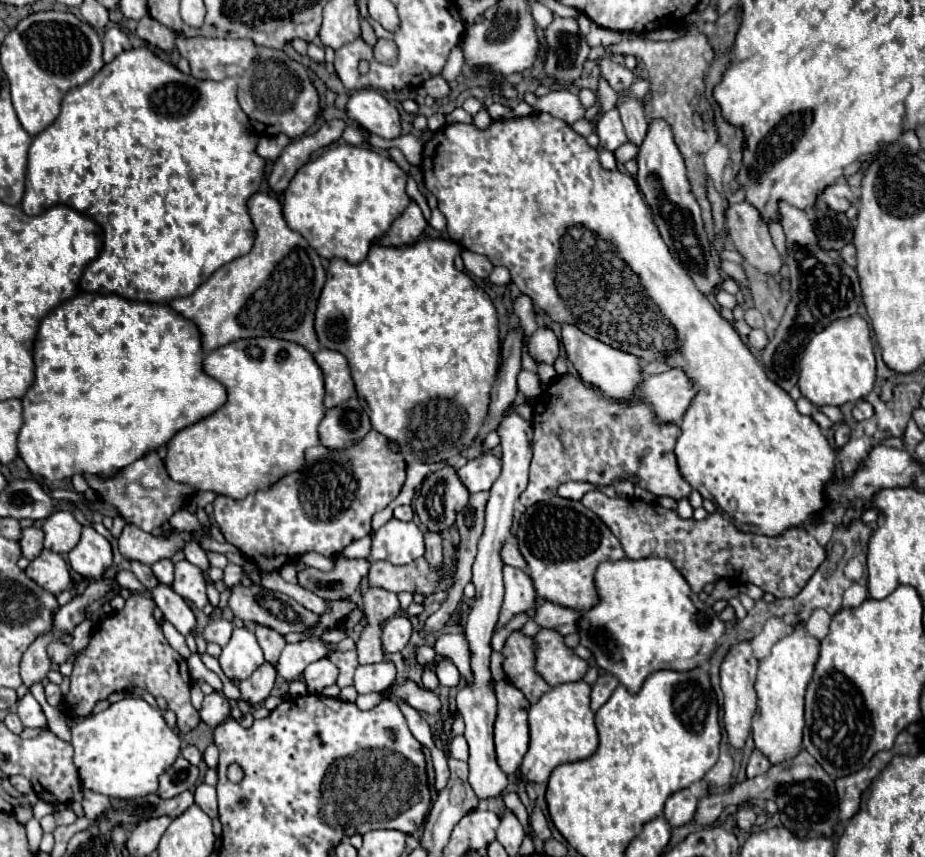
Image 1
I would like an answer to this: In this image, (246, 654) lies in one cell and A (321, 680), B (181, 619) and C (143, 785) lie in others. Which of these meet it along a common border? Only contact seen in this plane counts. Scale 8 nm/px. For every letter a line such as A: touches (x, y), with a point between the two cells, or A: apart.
A: apart
B: apart
C: apart

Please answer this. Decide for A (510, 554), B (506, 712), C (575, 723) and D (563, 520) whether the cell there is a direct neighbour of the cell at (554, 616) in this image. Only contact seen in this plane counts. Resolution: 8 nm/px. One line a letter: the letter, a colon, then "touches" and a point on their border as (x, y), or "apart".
A: apart
B: apart
C: apart
D: touches (562, 605)

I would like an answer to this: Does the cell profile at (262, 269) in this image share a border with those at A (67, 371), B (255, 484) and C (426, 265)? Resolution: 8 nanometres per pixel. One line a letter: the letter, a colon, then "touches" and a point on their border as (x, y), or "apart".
A: touches (193, 321)
B: touches (264, 336)
C: touches (316, 309)

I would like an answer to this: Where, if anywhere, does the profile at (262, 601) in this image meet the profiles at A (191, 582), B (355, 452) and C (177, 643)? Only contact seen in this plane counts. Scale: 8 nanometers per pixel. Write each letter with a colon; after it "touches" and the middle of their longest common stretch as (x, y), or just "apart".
A: apart
B: touches (291, 597)
C: apart

